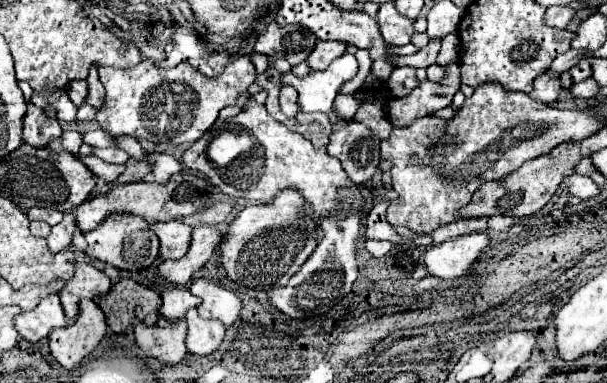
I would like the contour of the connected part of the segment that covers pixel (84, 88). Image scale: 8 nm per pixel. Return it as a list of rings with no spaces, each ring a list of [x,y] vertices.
[[[86,79],[74,81],[72,85],[68,85],[66,93],[68,93],[70,101],[72,101],[76,107],[80,107],[80,105],[86,101],[86,97],[88,97],[88,83],[86,83]]]

